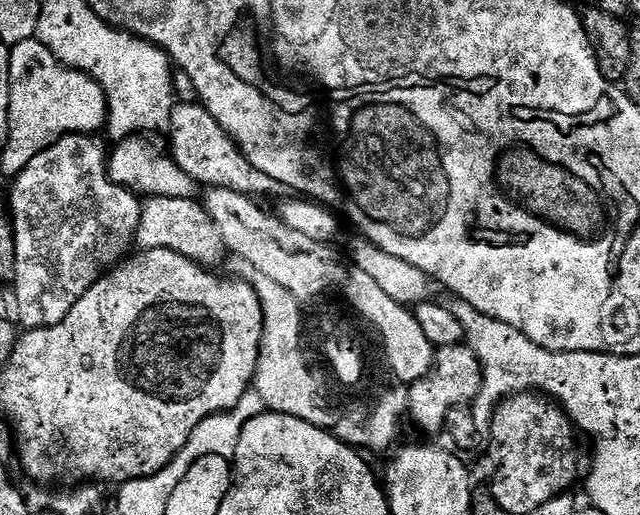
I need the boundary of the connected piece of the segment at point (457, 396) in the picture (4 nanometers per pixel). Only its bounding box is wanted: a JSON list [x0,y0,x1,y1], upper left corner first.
[407,345,483,435]

